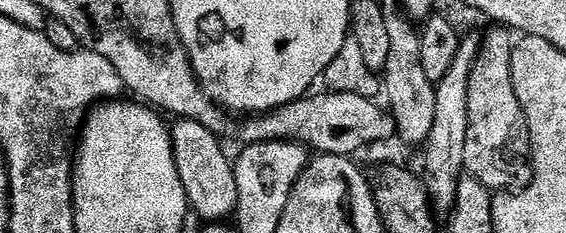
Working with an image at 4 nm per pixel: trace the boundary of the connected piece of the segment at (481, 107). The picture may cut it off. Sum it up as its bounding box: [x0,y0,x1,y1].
[462,26,527,175]

